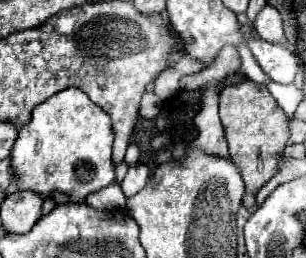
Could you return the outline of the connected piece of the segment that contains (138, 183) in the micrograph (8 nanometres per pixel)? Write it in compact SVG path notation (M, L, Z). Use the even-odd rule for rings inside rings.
M134 164L134 166L130 166L126 178L124 178L122 184L120 184L124 196L130 198L130 196L138 194L138 192L148 184L148 176L150 176L148 166L144 166L144 164Z

